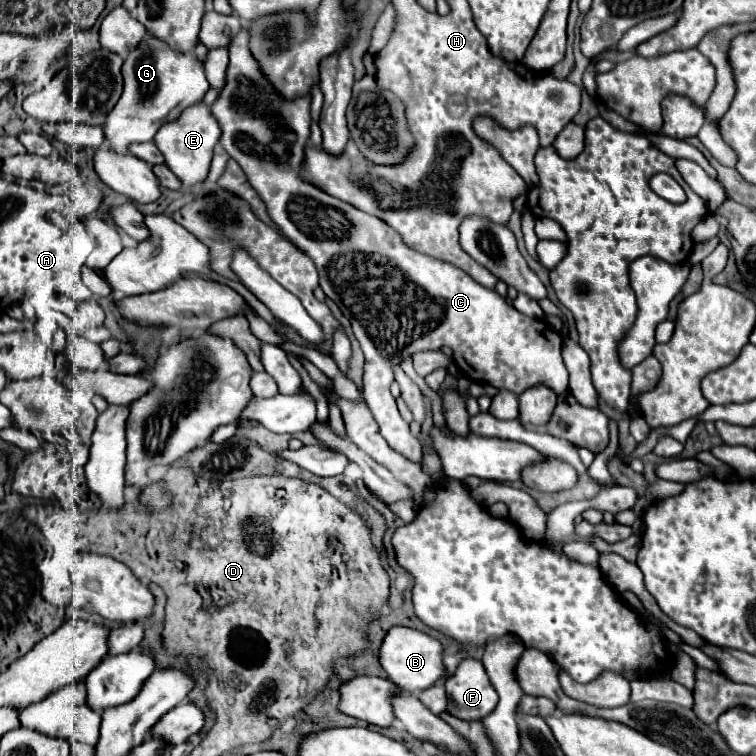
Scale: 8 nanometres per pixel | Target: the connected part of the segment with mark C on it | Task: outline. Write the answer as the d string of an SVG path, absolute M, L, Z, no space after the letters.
M242 24L240 32L236 34L236 38L232 38L228 46L230 62L226 70L226 84L220 90L216 102L212 104L212 114L222 126L222 138L220 138L222 148L246 172L250 186L264 200L272 222L280 226L280 230L288 236L292 244L296 244L306 256L312 258L320 276L320 288L328 298L332 298L340 306L344 316L352 322L354 336L358 338L362 352L366 356L362 394L386 442L394 450L402 452L408 460L412 462L422 460L420 442L410 434L408 424L402 420L396 408L396 400L390 394L390 386L396 380L394 366L400 366L404 358L410 358L424 350L438 350L442 346L454 350L456 366L470 380L486 382L500 390L510 390L514 394L522 394L524 390L544 382L544 386L552 386L552 392L556 394L564 394L566 390L570 390L582 406L598 408L598 394L590 378L590 358L576 342L568 338L560 354L562 338L552 328L546 328L544 320L534 320L520 314L512 304L508 304L502 296L498 296L498 292L480 286L464 270L456 266L446 266L446 262L442 260L434 260L430 256L406 248L400 234L380 218L370 216L334 196L328 196L326 192L310 186L300 178L300 162L304 158L304 146L310 136L312 98L310 94L304 98L292 98L292 102L280 98L274 86L268 82L268 78L264 78L264 72L258 68L260 64L256 62L256 58L252 58L248 42L250 42L248 24Z

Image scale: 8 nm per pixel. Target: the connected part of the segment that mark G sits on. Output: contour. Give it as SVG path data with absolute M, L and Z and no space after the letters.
M152 34L128 54L122 66L122 76L124 92L104 124L106 142L116 152L128 152L128 144L132 142L152 140L162 122L178 118L184 108L202 100L210 86L202 62L192 52L178 54L178 50L168 50L168 46L158 38L152 38Z

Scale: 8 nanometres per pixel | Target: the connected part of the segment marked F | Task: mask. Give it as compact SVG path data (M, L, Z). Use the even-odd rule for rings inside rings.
M464 658L464 662L460 662L456 672L450 678L446 678L446 692L448 692L448 698L452 700L450 714L464 720L482 720L486 718L486 714L490 714L498 706L498 694L490 684L484 664L474 658Z

